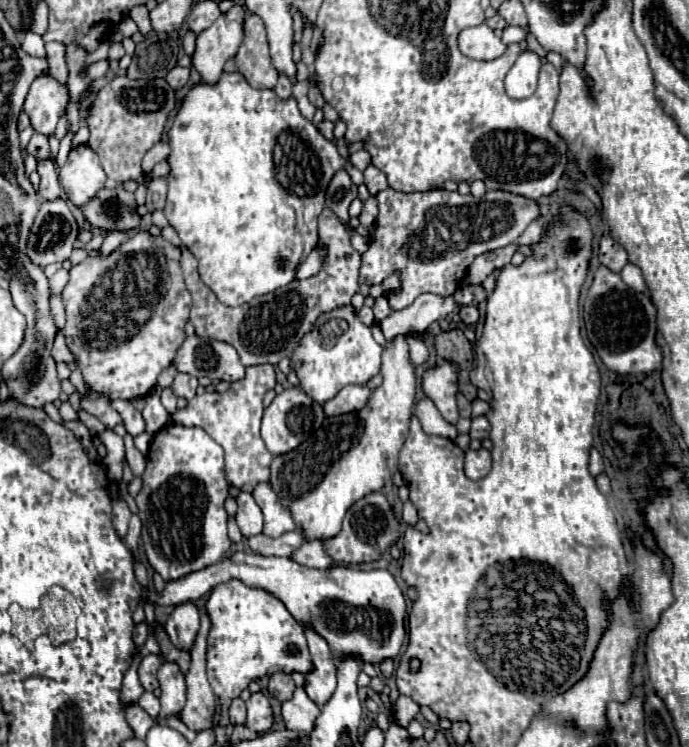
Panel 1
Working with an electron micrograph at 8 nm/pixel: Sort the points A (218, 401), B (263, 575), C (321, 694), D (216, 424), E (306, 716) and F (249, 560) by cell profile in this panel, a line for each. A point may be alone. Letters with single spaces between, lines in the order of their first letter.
A D
B F
C
E

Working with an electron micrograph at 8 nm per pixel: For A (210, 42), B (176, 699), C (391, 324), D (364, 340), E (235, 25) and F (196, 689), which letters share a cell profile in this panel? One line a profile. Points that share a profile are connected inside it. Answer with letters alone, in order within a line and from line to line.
A E
B
C
D
F

